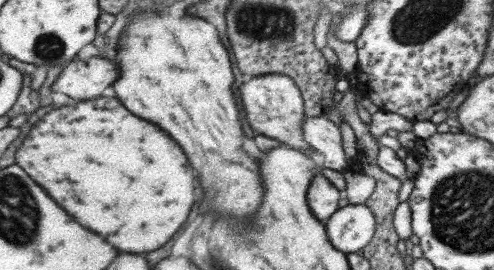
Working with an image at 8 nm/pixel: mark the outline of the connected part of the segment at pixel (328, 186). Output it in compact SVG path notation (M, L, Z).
M317 173L310 180L306 198L312 214L320 221L329 219L339 209L339 190L322 173Z

